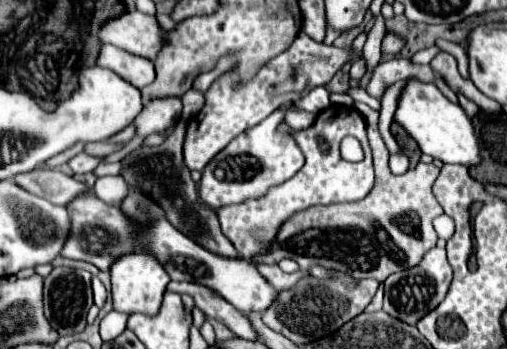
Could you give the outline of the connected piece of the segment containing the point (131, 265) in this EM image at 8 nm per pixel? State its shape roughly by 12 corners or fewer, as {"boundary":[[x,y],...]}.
{"boundary":[[150,250],[110,266],[114,310],[156,314],[170,282]]}

